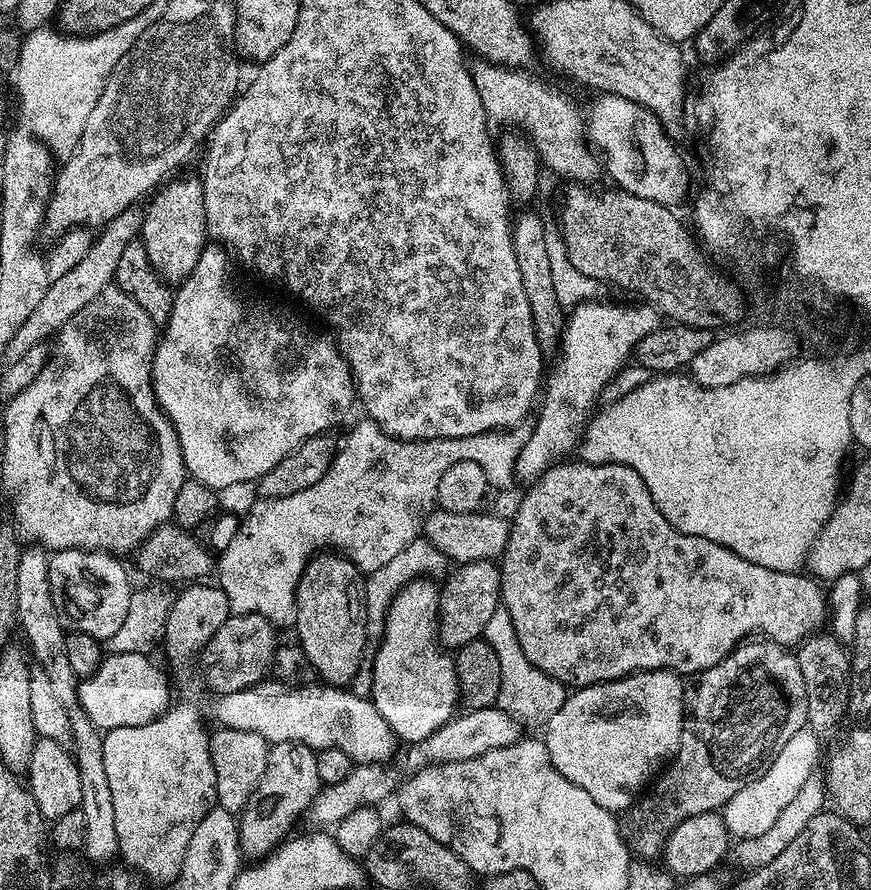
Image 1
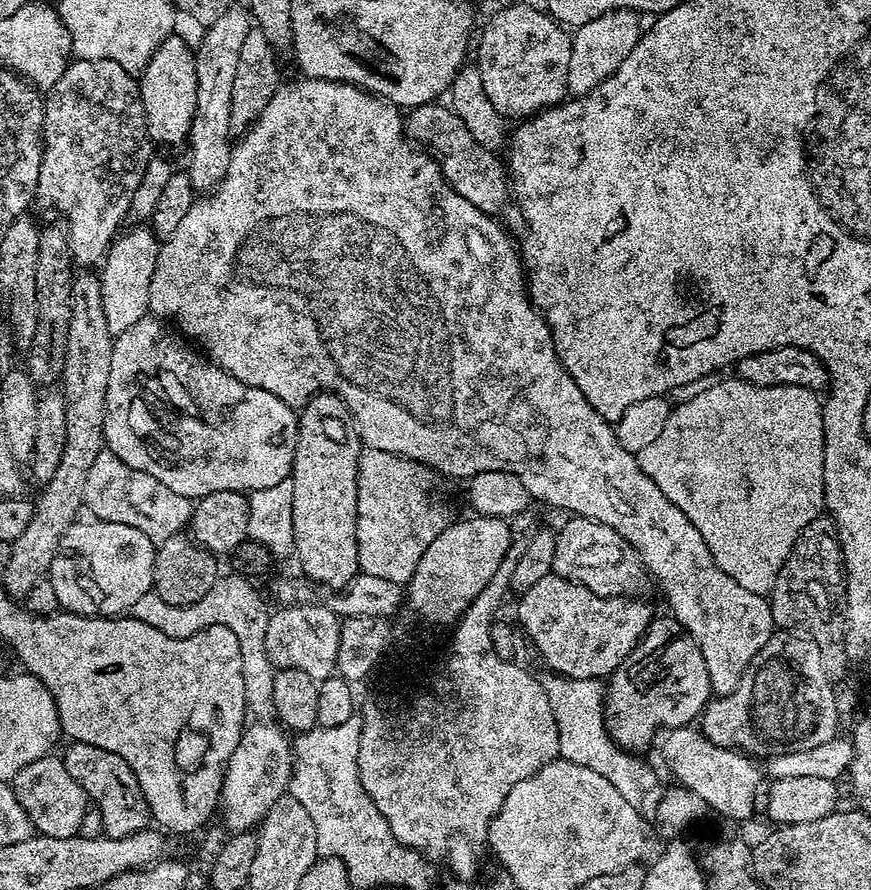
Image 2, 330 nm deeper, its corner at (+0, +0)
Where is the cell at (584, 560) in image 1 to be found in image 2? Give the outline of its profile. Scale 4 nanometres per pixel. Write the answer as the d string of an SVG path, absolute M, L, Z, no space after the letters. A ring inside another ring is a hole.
M549 574L534 582L536 588L532 592L526 590L520 597L520 622L524 632L532 639L534 647L540 651L540 656L545 660L547 667L555 673L567 676L570 679L586 679L595 682L596 679L607 678L628 655L636 648L636 643L642 639L644 632L652 623L653 617L648 614L649 603L644 600L628 600L627 595L609 596L608 603L595 603L590 599L590 590L581 584L572 582L565 585L563 578Z

